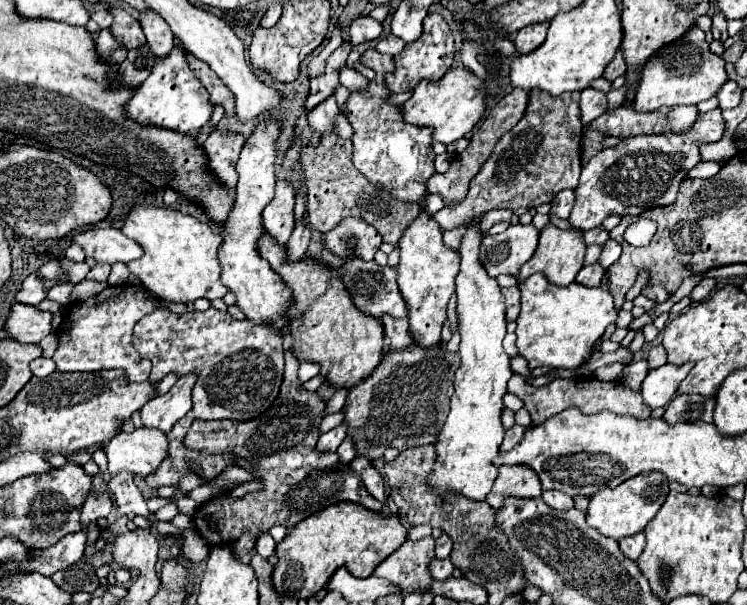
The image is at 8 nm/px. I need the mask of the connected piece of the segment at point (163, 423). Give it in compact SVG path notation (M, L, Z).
M196 374L182 376L170 392L162 396L154 396L142 406L142 422L146 428L156 428L162 432L170 432L170 428L186 416L186 412L192 408L190 394L192 386L196 382Z

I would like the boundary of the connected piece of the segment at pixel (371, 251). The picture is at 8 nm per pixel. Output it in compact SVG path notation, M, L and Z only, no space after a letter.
M346 218L334 230L326 232L322 236L322 242L332 254L340 258L354 254L362 256L364 260L372 260L383 241L377 230L364 220Z

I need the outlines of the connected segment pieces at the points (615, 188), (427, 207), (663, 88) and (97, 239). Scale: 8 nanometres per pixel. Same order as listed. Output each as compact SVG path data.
M710 110L706 114L698 114L698 120L694 126L690 126L686 132L666 132L666 136L638 136L638 138L626 138L620 144L608 148L608 150L600 150L594 158L588 160L588 164L582 166L582 174L580 174L580 182L576 192L576 200L574 200L574 208L570 214L570 222L572 226L580 228L580 230L592 230L596 226L602 224L604 218L618 214L618 216L640 216L642 212L656 208L656 206L670 206L676 200L678 188L682 184L682 180L688 176L688 172L700 162L700 146L708 144L708 142L718 142L726 132L726 122L722 118L722 110Z
M428 194L426 200L424 200L424 212L430 214L430 216L432 216L434 212L438 212L442 206L444 206L444 202L442 202L442 198L436 196L436 194Z
M692 26L678 42L662 46L642 68L642 78L638 90L628 104L636 112L654 112L662 106L680 106L680 104L698 104L712 98L718 88L726 82L728 74L724 70L722 56L710 52L710 46L704 38L704 32L698 26Z
M92 228L78 232L72 238L74 244L82 246L86 258L94 258L100 264L116 264L116 262L130 262L142 256L142 248L126 238L116 228Z

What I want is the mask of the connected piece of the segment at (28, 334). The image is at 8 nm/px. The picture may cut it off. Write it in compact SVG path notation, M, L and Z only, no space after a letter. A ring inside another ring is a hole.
M18 302L12 306L12 312L6 320L6 332L18 342L40 344L42 338L52 334L52 314Z

